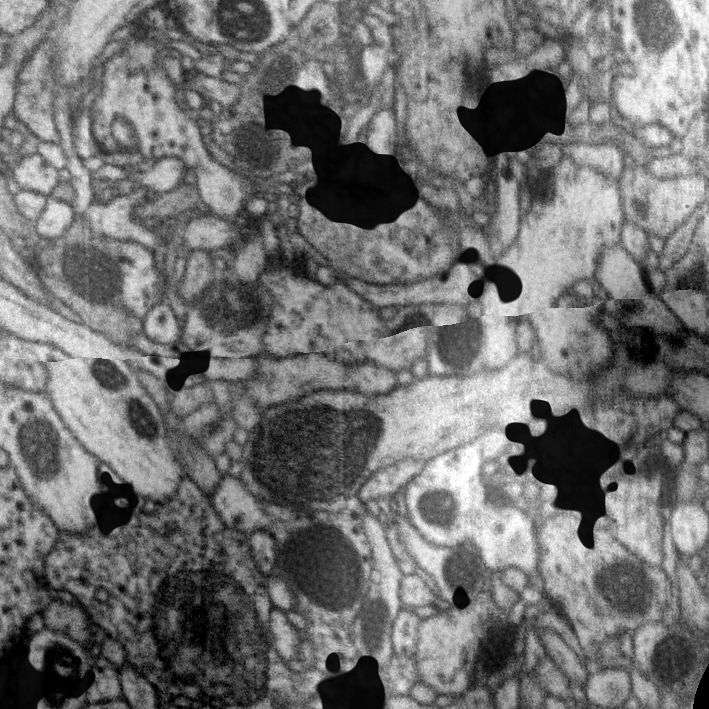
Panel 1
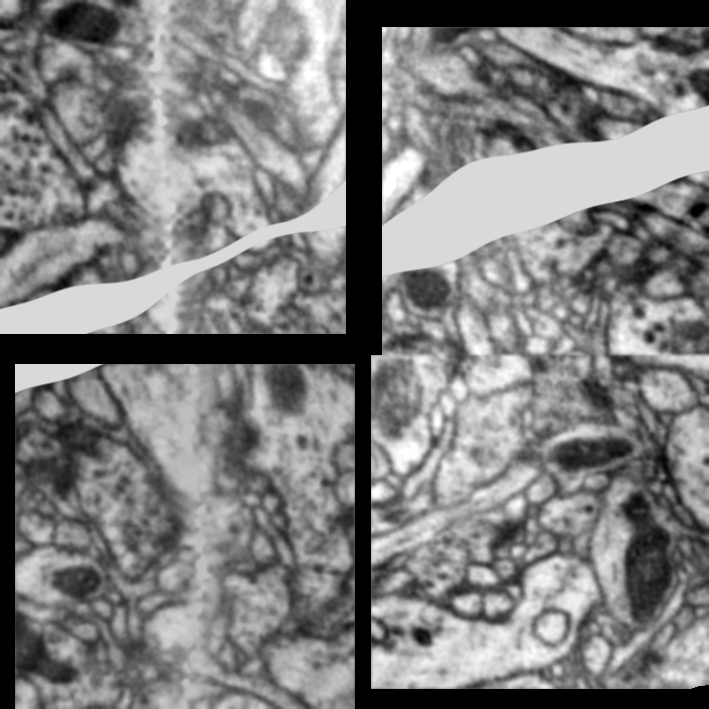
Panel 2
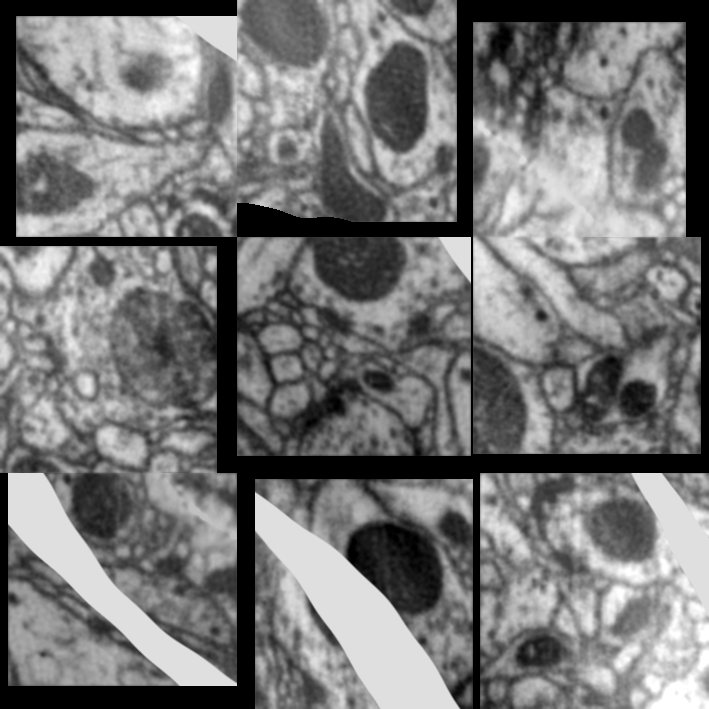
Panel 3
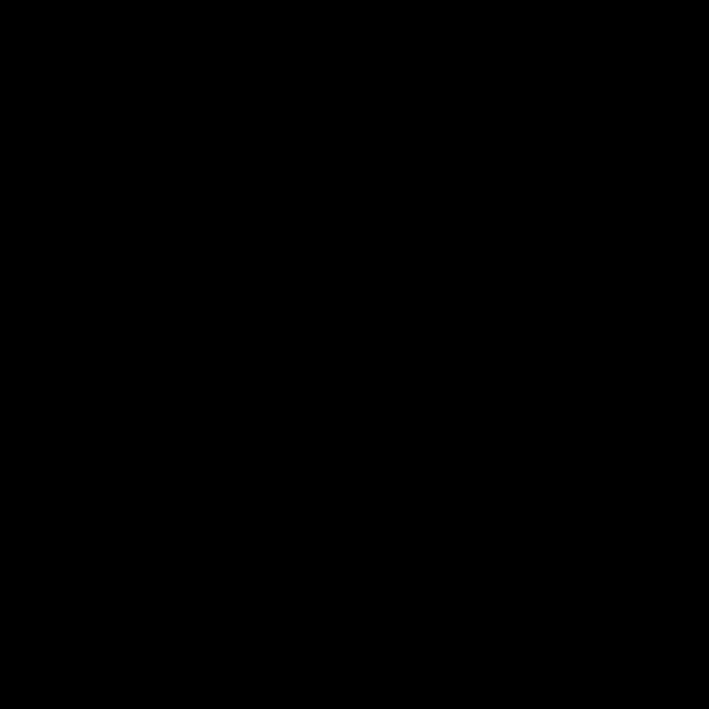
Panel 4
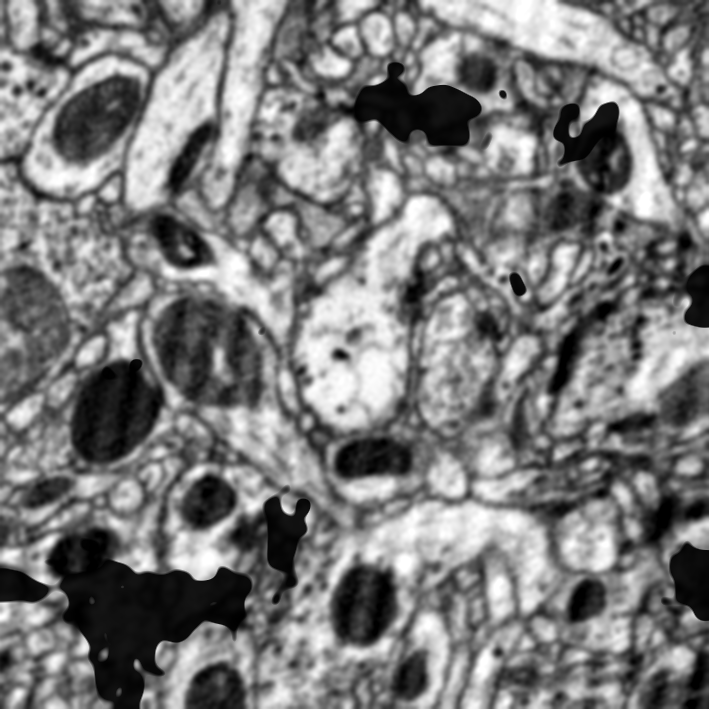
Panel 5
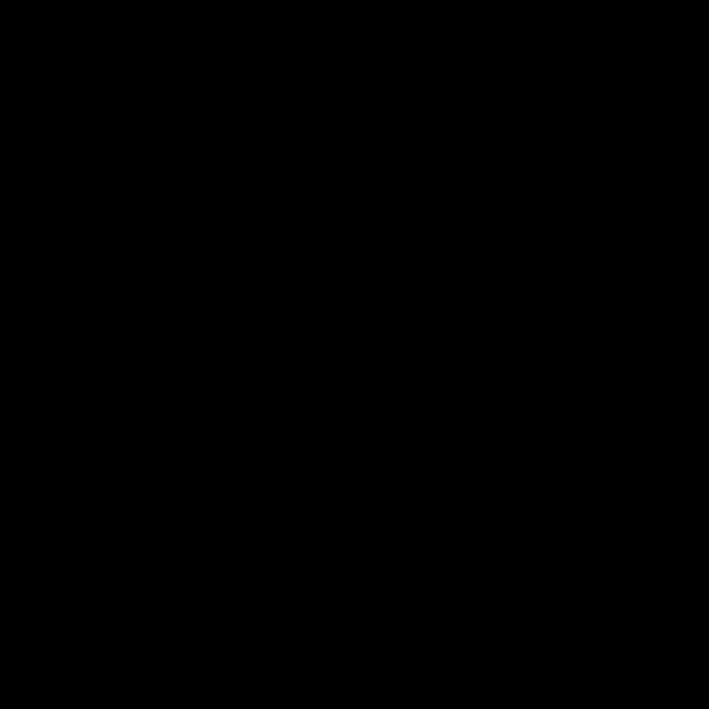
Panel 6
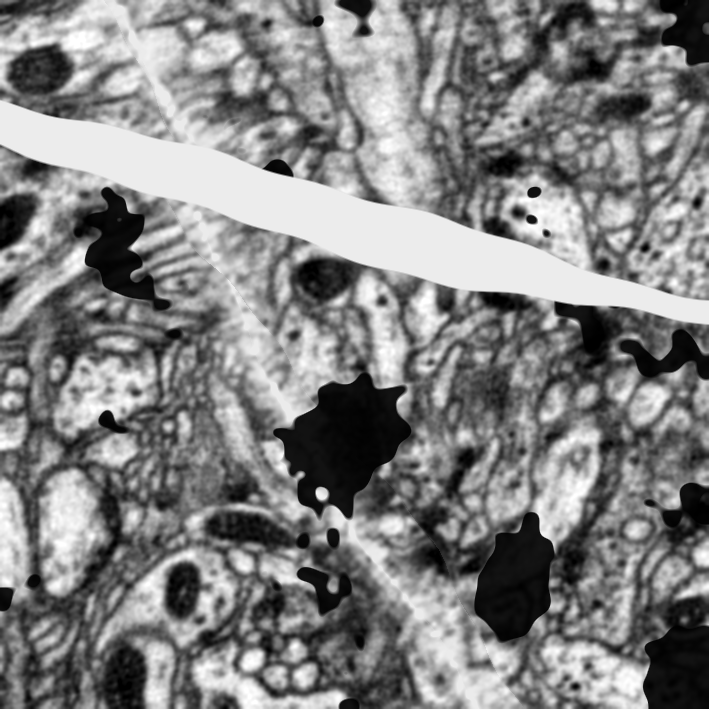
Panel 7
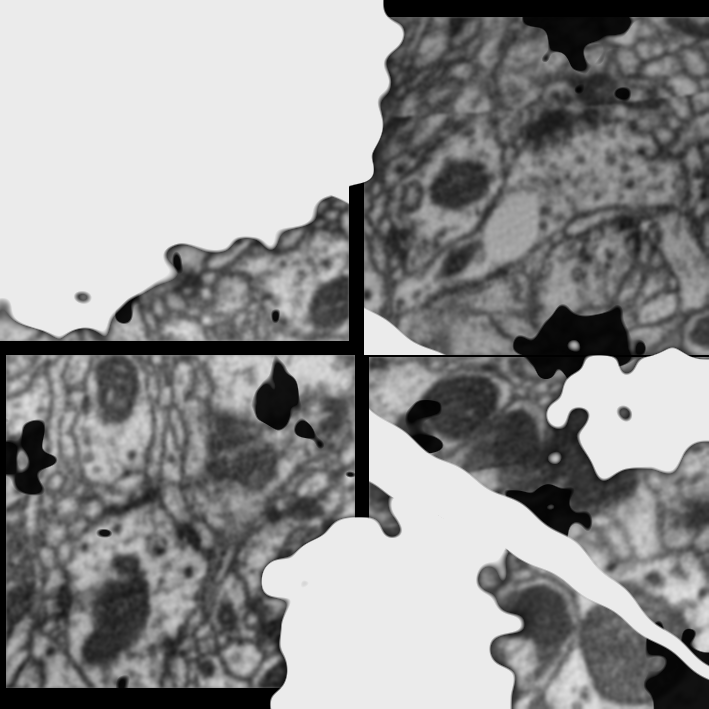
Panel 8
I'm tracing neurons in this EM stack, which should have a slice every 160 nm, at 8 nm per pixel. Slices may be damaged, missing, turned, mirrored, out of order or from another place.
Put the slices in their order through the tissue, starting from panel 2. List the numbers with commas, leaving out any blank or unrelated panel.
2, 7, 1, 5, 3, 8

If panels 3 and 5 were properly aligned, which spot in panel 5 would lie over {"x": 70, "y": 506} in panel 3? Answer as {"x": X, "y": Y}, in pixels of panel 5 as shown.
{"x": 487, "y": 215}

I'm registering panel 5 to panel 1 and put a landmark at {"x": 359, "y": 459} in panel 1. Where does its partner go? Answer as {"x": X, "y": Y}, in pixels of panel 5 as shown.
{"x": 226, "y": 403}

